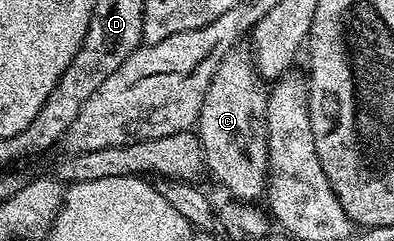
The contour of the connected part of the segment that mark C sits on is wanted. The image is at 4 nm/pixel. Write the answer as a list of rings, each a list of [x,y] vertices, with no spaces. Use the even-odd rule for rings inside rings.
[[[233,49],[218,65],[210,81],[210,89],[204,98],[198,120],[200,148],[204,150],[204,161],[207,170],[229,191],[229,196],[240,201],[263,200],[268,185],[268,126],[264,123],[264,114],[268,108],[268,91],[265,80],[260,78],[259,71],[252,57],[251,50]]]

